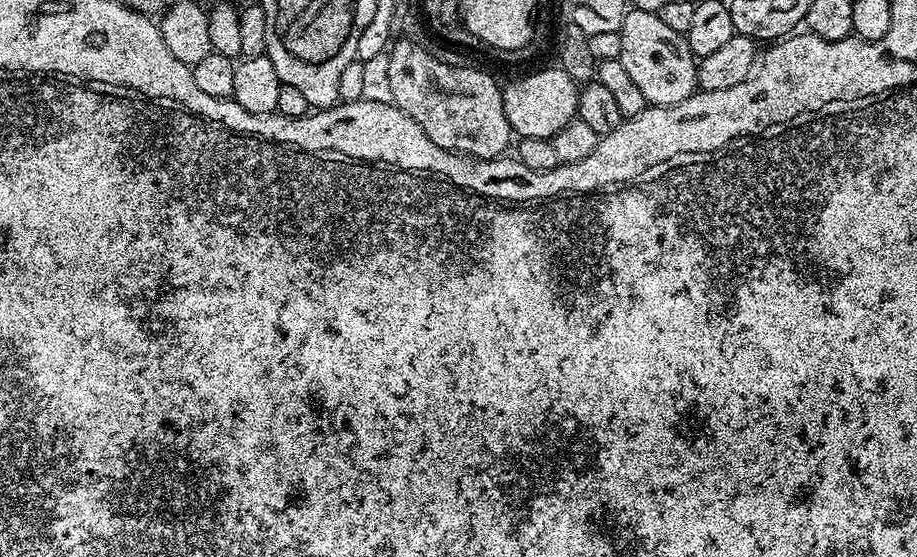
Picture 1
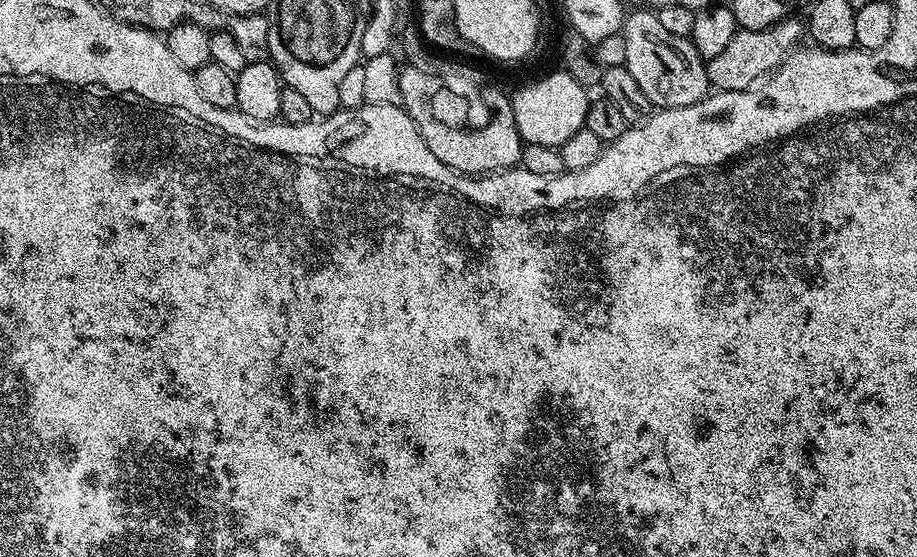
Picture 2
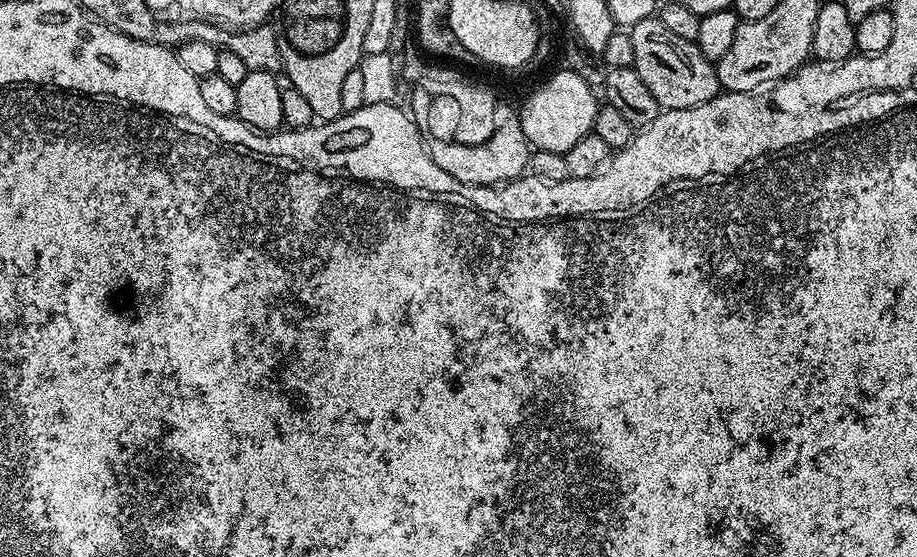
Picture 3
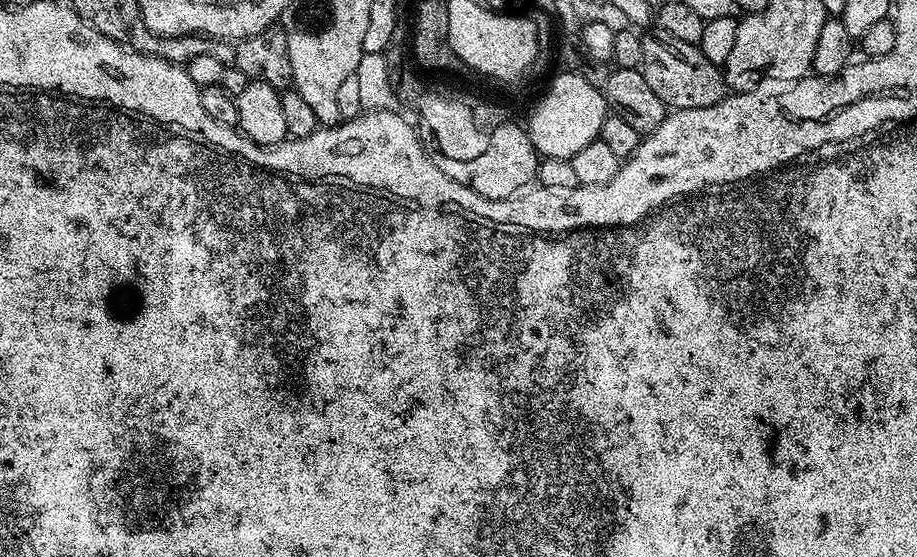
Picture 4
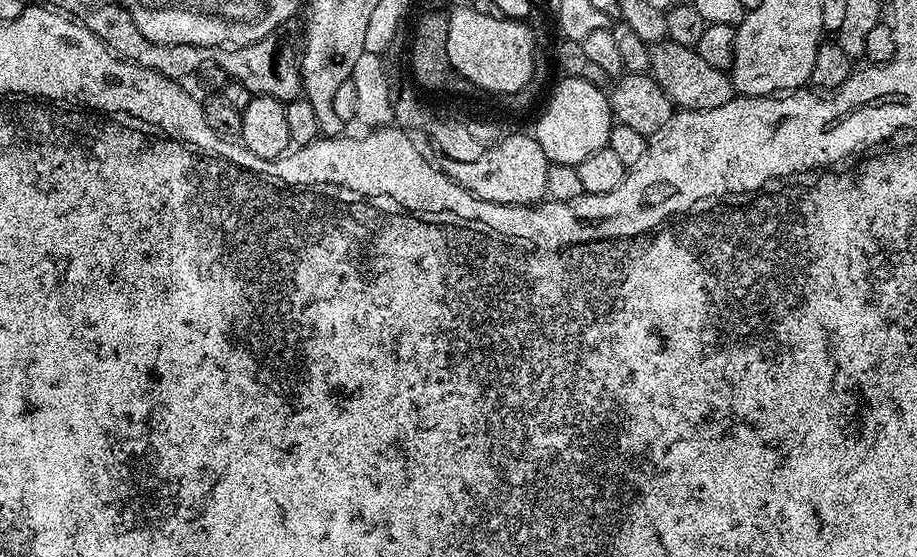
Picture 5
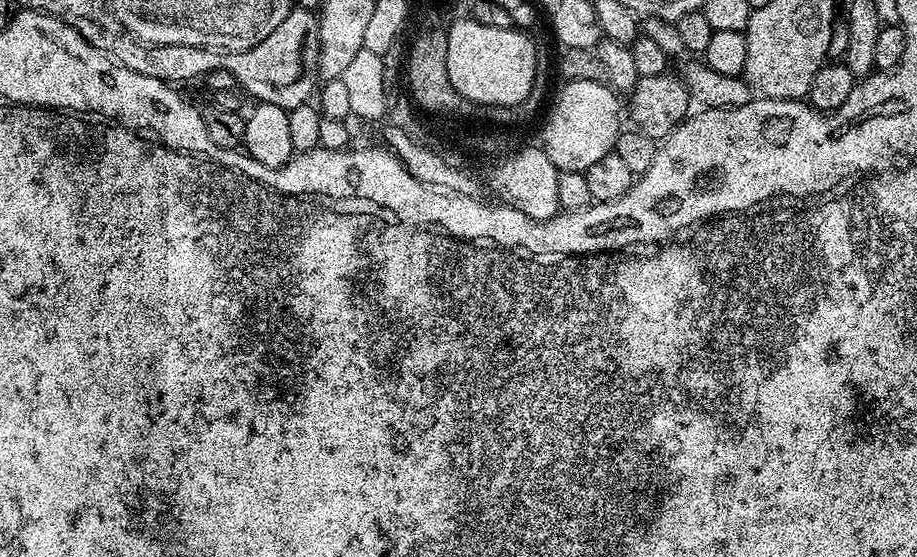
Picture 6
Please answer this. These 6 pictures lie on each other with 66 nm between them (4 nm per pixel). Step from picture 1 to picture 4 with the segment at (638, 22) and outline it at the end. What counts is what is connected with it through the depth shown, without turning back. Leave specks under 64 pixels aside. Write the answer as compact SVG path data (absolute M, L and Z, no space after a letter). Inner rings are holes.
M655 35L644 36L639 69L650 85L650 90L654 90L654 94L658 94L658 98L662 98L669 109L714 106L729 95L730 89L724 81L721 65L707 60L697 45L678 42L678 38L673 36Z

